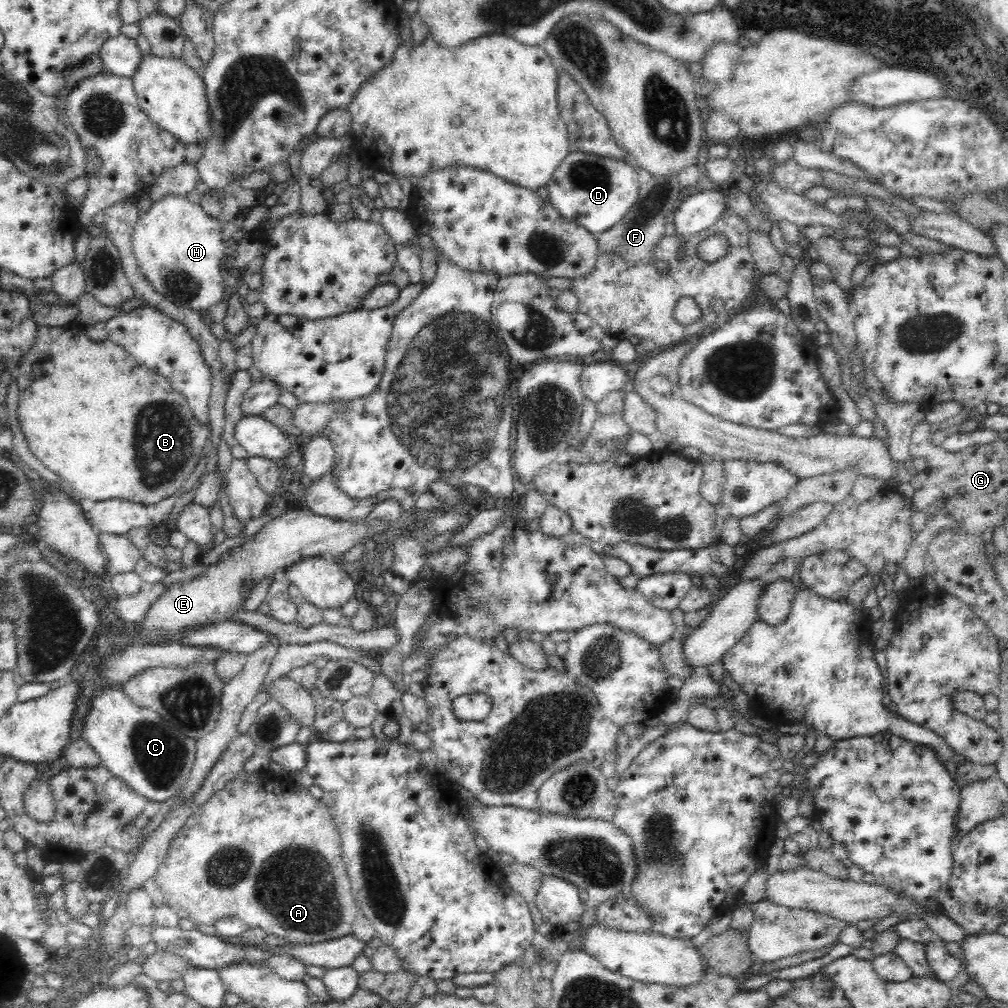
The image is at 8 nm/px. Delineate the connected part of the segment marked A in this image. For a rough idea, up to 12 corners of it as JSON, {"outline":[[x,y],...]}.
{"outline":[[243,770],[154,878],[298,945],[360,914],[326,805]]}

